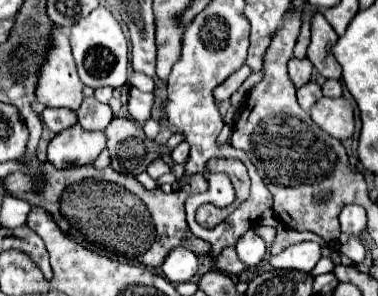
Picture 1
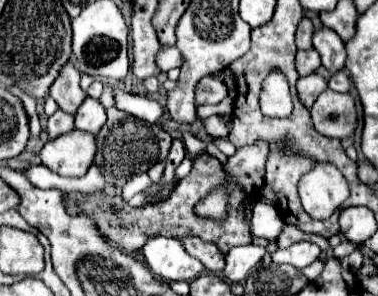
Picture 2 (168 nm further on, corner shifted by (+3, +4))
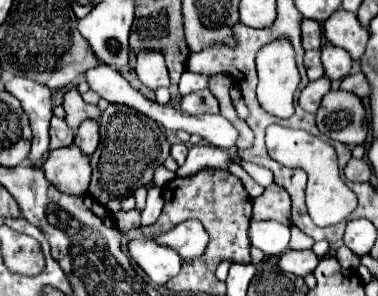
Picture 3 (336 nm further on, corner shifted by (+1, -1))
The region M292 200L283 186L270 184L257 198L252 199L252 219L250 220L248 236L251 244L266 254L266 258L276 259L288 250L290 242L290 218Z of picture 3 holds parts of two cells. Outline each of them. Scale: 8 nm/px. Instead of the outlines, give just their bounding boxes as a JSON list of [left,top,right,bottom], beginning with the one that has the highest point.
[[252,184,292,225],[248,220,290,259]]

